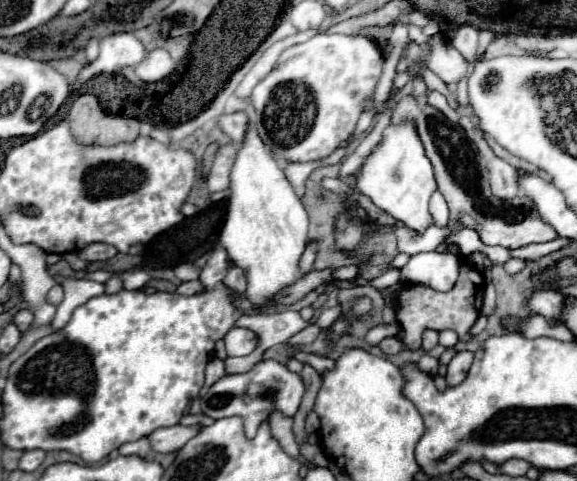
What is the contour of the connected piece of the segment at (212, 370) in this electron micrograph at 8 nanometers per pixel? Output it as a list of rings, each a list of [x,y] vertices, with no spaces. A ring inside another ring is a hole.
[[[214,357],[214,359],[208,363],[208,367],[206,367],[206,383],[204,383],[204,391],[206,391],[214,381],[218,381],[218,379],[224,377],[224,375],[226,375],[226,371],[224,371],[224,361],[218,359],[218,357]]]

